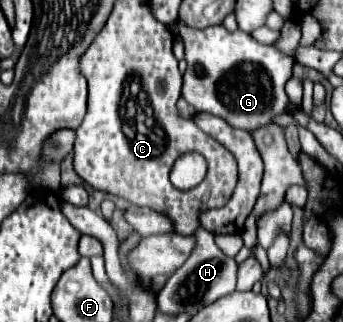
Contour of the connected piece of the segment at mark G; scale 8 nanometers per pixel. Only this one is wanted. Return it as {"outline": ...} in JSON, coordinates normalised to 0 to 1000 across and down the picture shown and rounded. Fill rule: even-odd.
{"outline":[[[522,65],[522,96],[539,96],[539,189],[534,307],[574,345],[656,370],[685,401],[726,413],[802,382],[808,357],[843,351],[843,301],[831,258],[854,233],[854,177],[819,165],[802,140],[761,140],[708,96],[668,102],[656,84],[557,90]]]}

